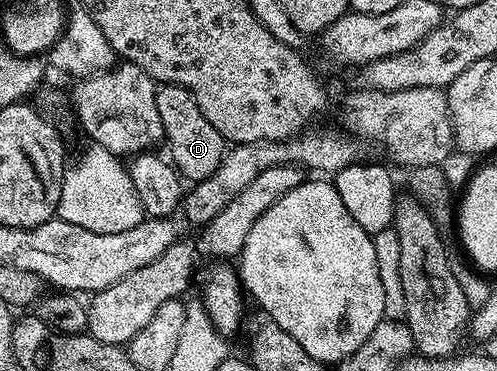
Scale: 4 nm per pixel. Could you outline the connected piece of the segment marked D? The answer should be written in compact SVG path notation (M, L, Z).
M165 84L156 87L157 114L161 114L163 127L162 139L167 140L169 159L175 165L176 172L184 181L198 182L209 178L221 166L225 155L225 141L217 134L213 122L201 114L201 106L197 106L197 98L180 84Z

